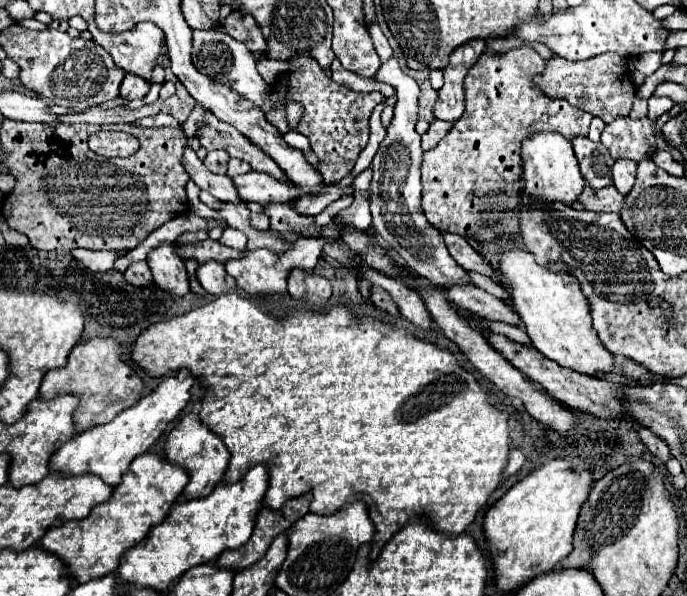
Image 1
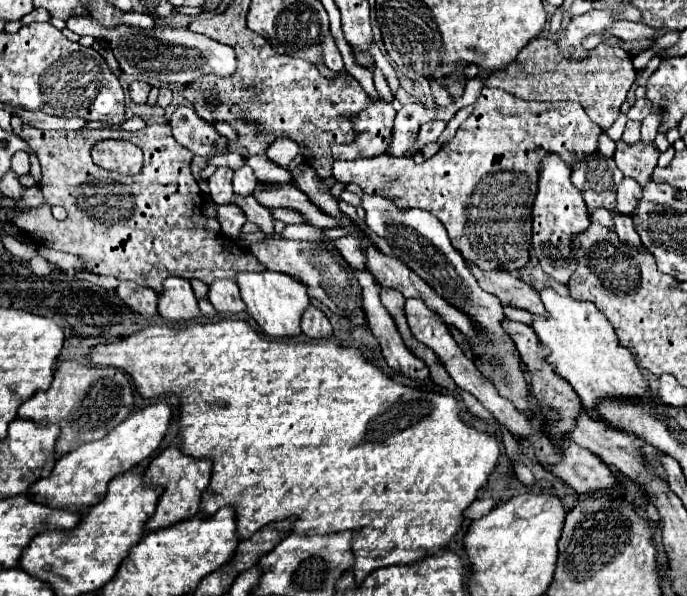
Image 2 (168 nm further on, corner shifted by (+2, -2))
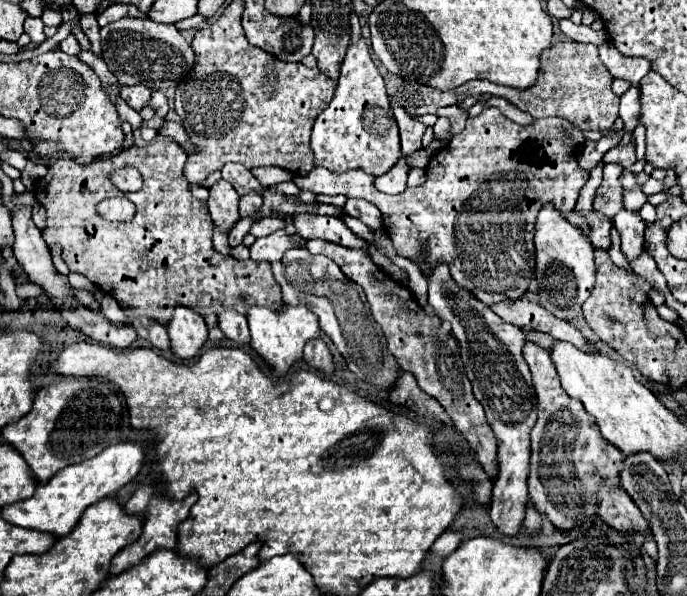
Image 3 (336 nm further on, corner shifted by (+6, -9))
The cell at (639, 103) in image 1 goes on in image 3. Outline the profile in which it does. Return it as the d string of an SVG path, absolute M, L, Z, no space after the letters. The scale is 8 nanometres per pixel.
M634 142L614 146L612 150L608 150L604 154L604 162L616 162L616 164L620 164L624 168L630 168L636 162L636 146L634 146Z

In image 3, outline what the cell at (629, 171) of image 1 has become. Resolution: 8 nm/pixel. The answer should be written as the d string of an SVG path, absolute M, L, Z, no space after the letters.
M620 208L620 212L614 216L614 228L622 236L622 252L626 258L634 258L636 254L640 254L644 244L644 226L644 220L634 210Z

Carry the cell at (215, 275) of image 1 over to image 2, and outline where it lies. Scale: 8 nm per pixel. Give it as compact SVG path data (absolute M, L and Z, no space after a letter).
M228 279L214 281L210 285L210 297L208 299L220 315L238 315L238 313L246 311L246 305L240 297L238 285L234 281L228 281Z

